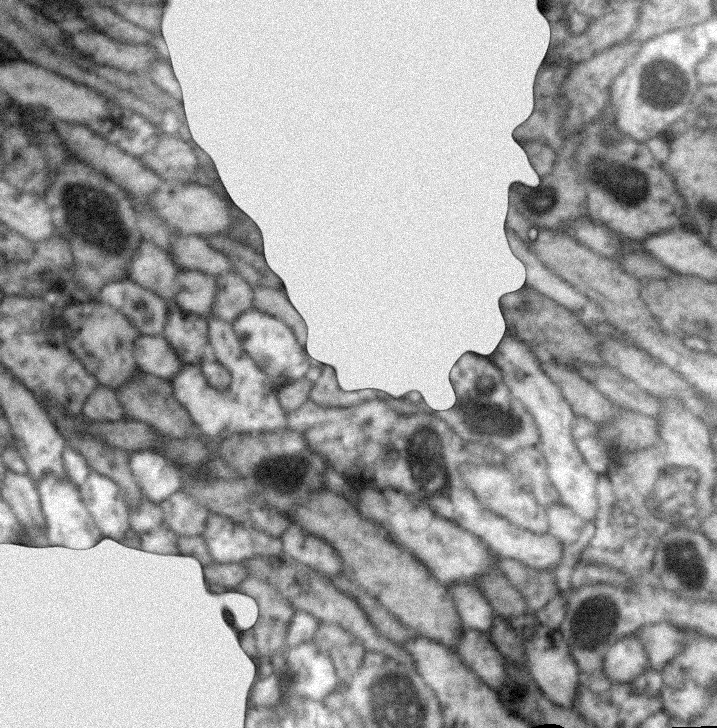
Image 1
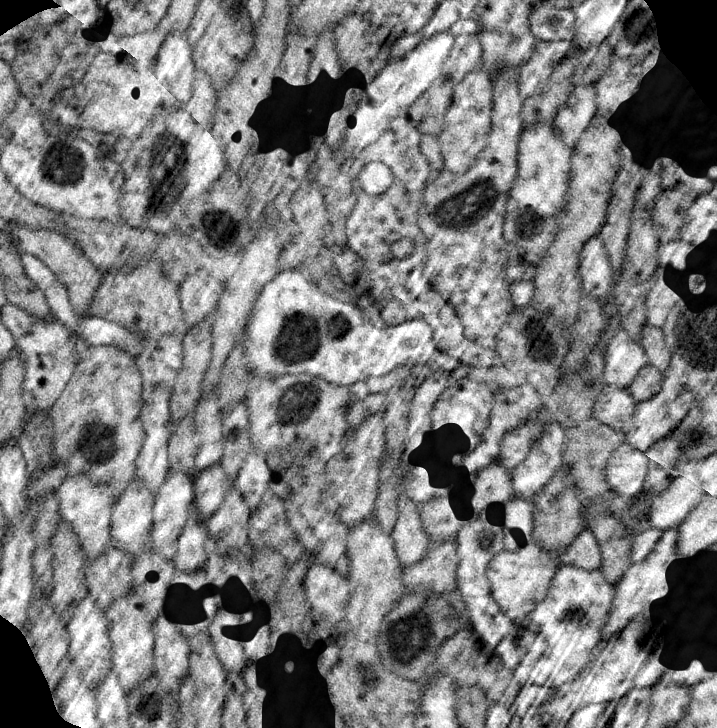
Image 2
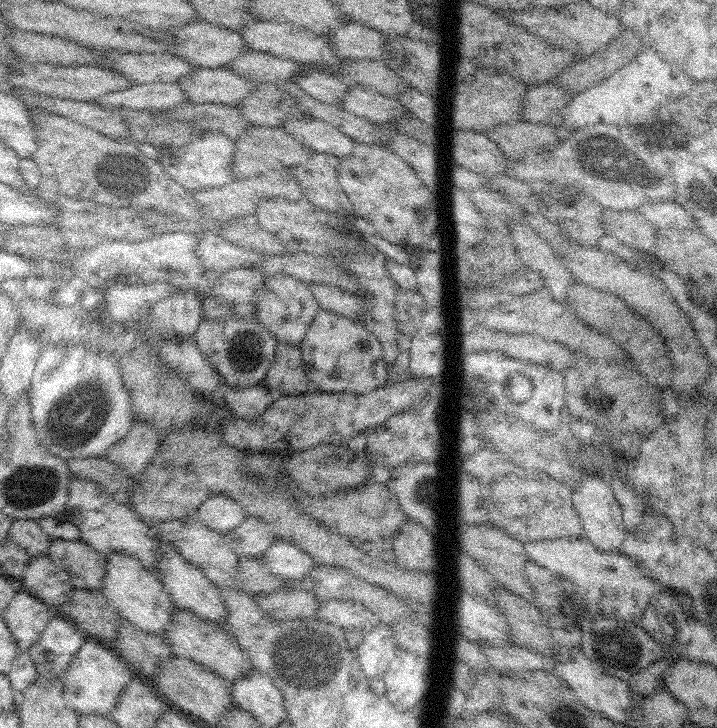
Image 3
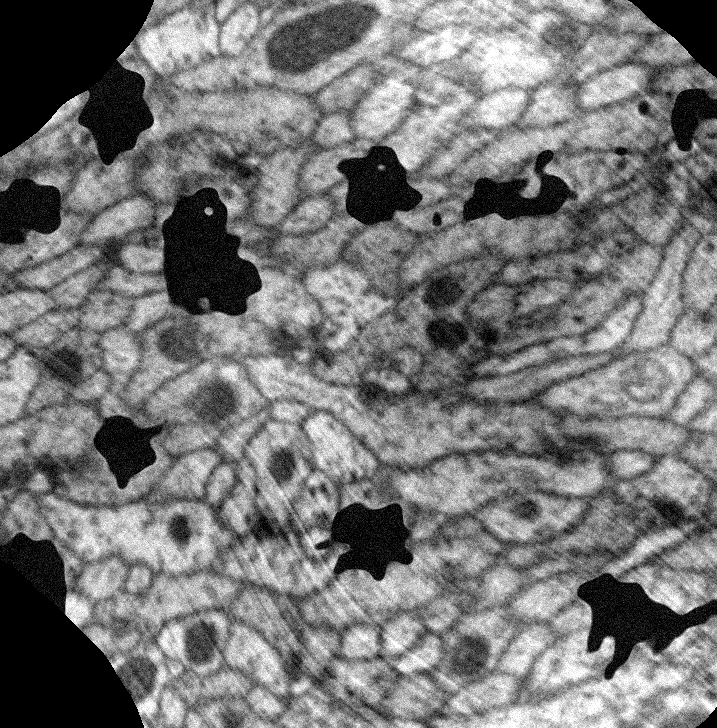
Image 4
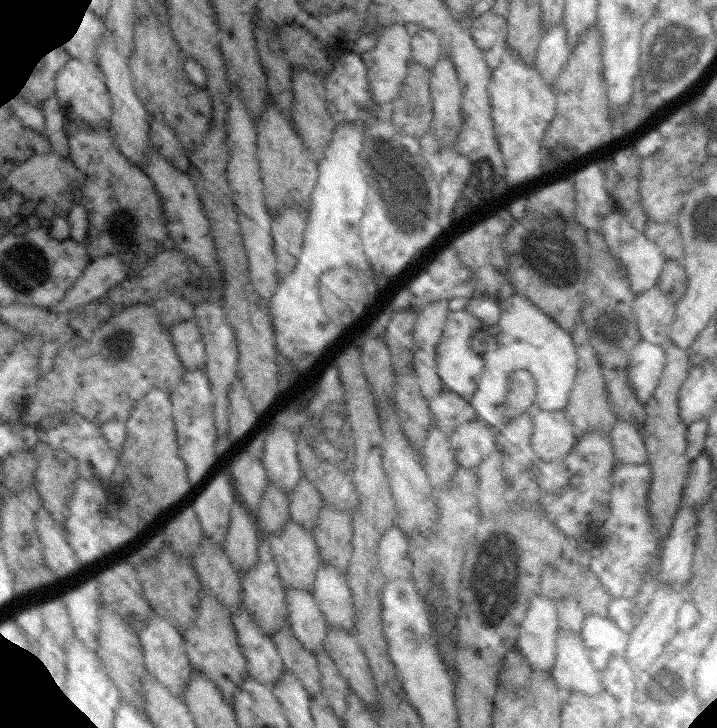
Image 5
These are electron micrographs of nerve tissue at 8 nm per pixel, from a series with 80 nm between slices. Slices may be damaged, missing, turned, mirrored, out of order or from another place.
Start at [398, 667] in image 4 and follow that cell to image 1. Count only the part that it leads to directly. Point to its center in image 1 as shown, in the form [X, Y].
[228, 542]

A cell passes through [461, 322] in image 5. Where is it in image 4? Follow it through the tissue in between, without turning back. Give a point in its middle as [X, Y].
[332, 446]

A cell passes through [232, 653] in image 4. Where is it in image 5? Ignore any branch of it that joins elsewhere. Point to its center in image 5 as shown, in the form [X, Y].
[629, 446]

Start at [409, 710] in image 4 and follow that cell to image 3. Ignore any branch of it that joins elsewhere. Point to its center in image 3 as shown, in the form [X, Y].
[256, 580]

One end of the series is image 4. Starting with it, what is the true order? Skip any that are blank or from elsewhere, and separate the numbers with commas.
4, 3, 2, 1, 5

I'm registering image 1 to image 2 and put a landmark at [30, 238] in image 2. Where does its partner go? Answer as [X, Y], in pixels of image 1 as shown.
[609, 26]

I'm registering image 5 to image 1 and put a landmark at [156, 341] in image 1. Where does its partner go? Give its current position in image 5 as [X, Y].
[540, 451]

